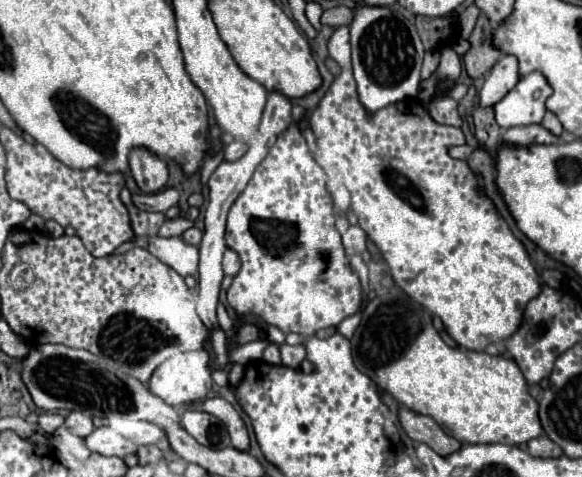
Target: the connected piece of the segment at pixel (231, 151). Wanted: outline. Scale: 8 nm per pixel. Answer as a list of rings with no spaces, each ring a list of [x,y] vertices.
[[[239,140],[231,142],[231,144],[229,144],[229,146],[225,146],[225,150],[223,150],[223,154],[225,154],[225,160],[227,160],[227,162],[239,160],[245,152],[247,152],[247,144],[241,144]]]

